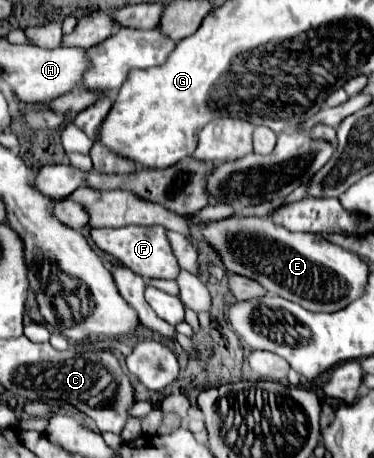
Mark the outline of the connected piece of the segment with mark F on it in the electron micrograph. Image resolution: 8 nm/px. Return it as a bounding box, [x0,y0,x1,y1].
[91,226,181,280]

